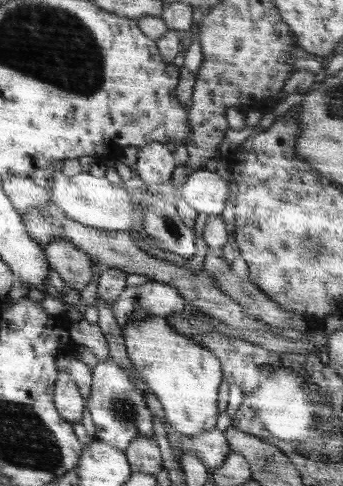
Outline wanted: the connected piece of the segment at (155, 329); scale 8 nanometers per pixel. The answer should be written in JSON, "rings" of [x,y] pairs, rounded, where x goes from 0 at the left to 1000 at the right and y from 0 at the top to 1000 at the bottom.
{"rings":[[[431,646],[405,665],[376,656],[350,681],[382,747],[472,829],[484,864],[548,897],[595,893],[633,870],[633,800],[644,792],[641,737],[609,716],[490,669],[490,658]]]}

